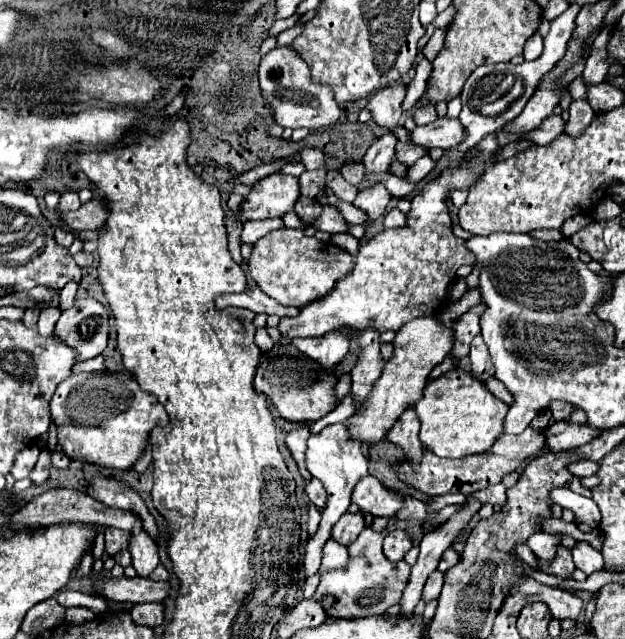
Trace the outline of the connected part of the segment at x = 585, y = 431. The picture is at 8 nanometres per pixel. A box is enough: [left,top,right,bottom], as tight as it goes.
[546,422,600,452]

